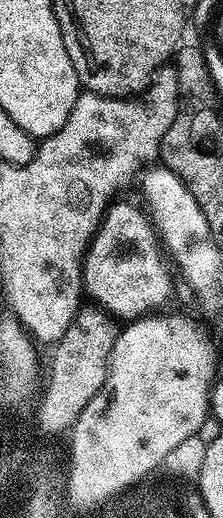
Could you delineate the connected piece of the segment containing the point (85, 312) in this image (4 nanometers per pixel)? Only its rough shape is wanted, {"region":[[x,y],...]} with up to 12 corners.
{"region":[[77,309],[52,349],[40,431],[72,429],[109,373],[119,324]]}

